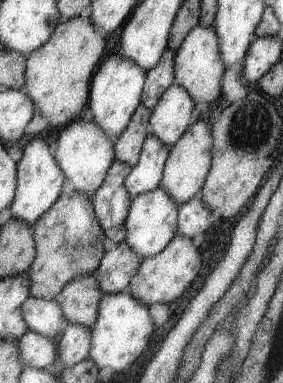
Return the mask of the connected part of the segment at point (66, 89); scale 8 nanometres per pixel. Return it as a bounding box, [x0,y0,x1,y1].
[25,16,105,127]

